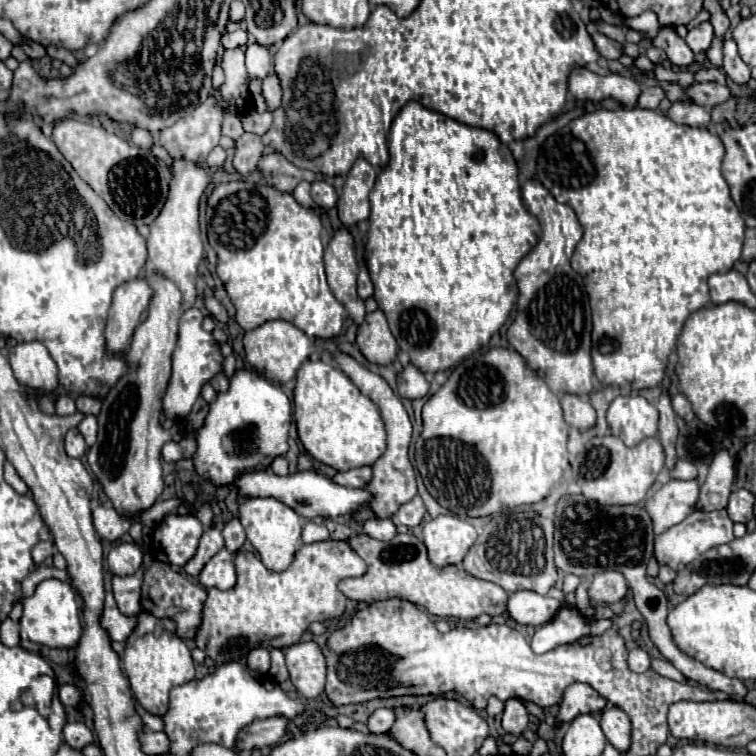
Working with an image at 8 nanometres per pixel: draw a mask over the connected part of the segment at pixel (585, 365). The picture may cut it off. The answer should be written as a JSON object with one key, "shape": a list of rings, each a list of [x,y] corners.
{"shape":[[[526,180],[522,186],[524,206],[538,218],[542,238],[534,250],[516,266],[514,278],[518,284],[516,318],[508,326],[506,338],[514,350],[526,360],[552,392],[590,396],[606,387],[594,375],[590,360],[590,306],[582,278],[572,272],[570,258],[582,238],[582,226],[570,206],[558,206],[554,196],[538,182]]]}

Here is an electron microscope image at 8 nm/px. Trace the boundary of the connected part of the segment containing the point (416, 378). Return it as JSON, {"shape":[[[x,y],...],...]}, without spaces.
{"shape":[[[406,364],[398,374],[398,394],[408,400],[422,398],[428,394],[428,382],[424,374],[418,368],[414,368],[414,364]]]}

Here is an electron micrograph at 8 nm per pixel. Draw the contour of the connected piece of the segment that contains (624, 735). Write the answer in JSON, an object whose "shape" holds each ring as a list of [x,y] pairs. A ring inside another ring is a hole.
{"shape":[[[616,706],[604,708],[600,726],[618,752],[624,754],[630,748],[630,718],[626,716],[626,712],[622,712]]]}

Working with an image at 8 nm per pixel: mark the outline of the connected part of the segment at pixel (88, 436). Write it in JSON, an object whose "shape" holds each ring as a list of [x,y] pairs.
{"shape":[[[86,414],[84,420],[78,424],[78,430],[82,432],[84,440],[88,446],[92,446],[96,442],[96,432],[98,432],[98,422],[96,422],[96,416],[92,414]]]}

